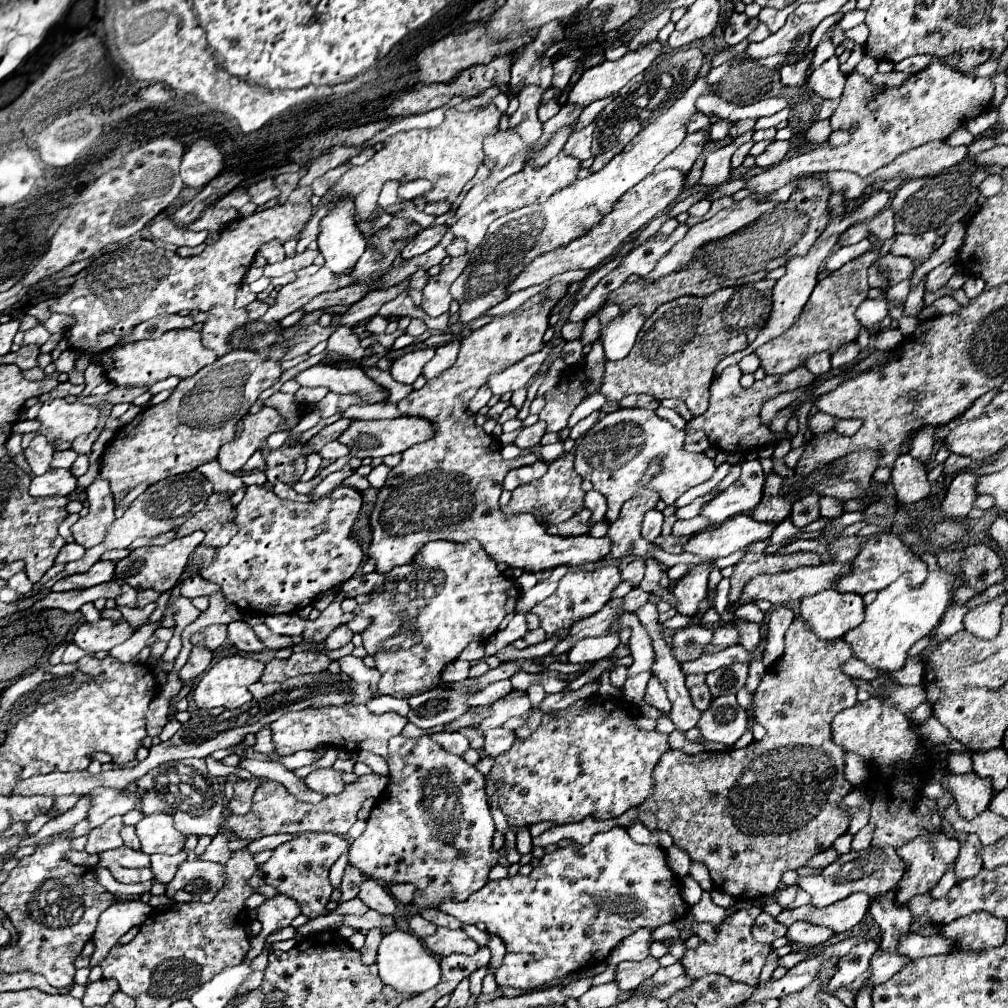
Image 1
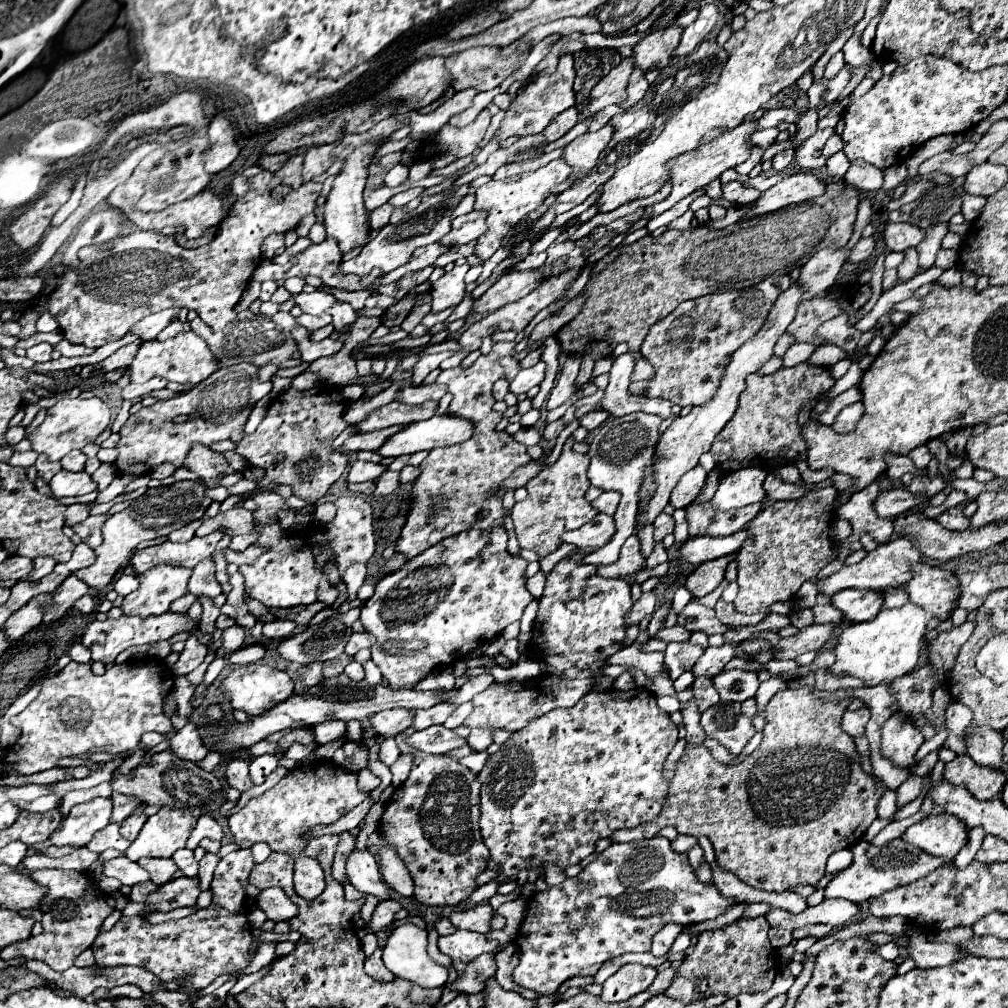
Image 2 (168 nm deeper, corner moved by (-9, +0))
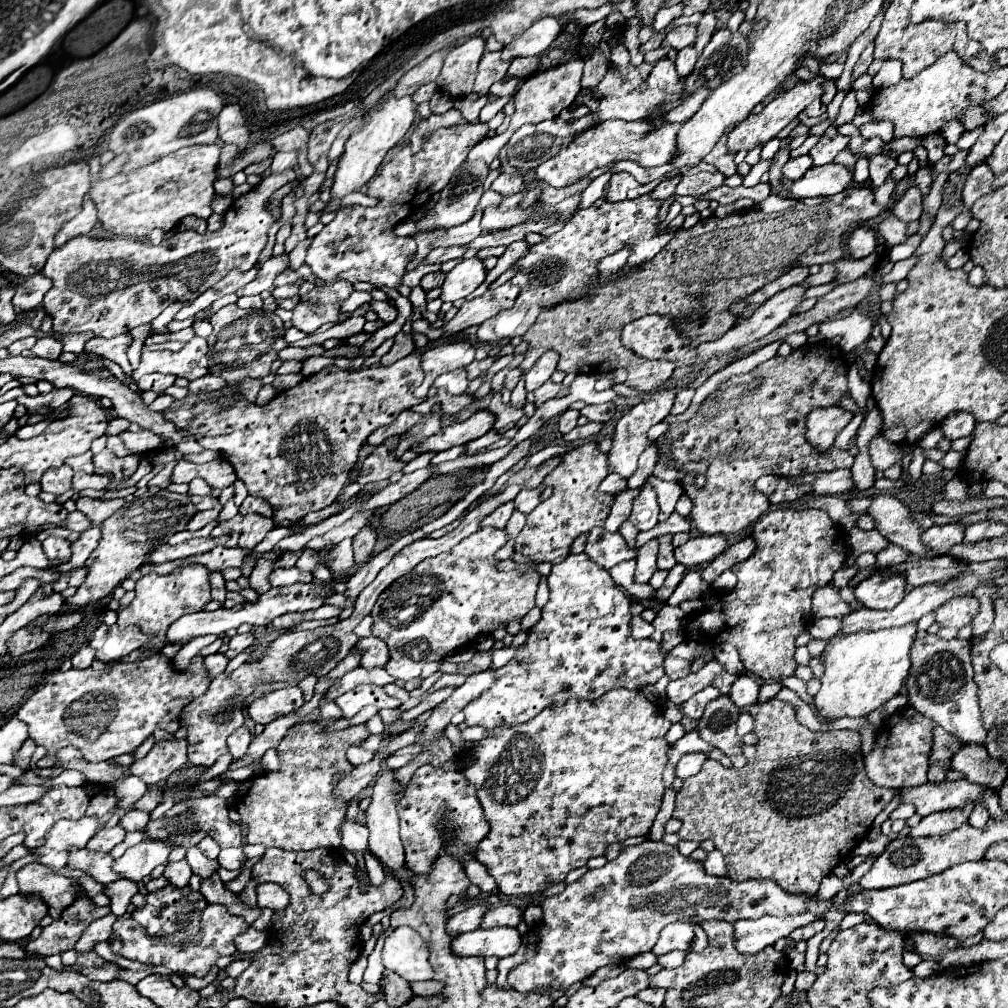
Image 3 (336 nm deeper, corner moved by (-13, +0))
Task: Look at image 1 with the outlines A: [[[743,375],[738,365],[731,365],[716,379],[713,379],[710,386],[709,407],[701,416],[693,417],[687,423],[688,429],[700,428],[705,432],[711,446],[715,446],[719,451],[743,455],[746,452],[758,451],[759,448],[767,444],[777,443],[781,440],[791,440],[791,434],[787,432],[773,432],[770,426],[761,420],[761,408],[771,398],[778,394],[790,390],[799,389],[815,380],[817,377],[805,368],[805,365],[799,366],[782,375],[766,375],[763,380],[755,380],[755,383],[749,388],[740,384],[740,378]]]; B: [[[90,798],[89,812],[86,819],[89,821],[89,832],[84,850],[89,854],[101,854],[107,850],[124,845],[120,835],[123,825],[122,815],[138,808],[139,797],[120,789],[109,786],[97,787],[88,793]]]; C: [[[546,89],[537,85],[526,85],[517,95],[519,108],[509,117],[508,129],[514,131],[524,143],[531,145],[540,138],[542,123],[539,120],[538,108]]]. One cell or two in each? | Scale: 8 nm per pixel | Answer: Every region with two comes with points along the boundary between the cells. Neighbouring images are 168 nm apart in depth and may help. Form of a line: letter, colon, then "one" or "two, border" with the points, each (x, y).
A: one
B: two, border (121, 815), (112, 815), (92, 829)
C: one

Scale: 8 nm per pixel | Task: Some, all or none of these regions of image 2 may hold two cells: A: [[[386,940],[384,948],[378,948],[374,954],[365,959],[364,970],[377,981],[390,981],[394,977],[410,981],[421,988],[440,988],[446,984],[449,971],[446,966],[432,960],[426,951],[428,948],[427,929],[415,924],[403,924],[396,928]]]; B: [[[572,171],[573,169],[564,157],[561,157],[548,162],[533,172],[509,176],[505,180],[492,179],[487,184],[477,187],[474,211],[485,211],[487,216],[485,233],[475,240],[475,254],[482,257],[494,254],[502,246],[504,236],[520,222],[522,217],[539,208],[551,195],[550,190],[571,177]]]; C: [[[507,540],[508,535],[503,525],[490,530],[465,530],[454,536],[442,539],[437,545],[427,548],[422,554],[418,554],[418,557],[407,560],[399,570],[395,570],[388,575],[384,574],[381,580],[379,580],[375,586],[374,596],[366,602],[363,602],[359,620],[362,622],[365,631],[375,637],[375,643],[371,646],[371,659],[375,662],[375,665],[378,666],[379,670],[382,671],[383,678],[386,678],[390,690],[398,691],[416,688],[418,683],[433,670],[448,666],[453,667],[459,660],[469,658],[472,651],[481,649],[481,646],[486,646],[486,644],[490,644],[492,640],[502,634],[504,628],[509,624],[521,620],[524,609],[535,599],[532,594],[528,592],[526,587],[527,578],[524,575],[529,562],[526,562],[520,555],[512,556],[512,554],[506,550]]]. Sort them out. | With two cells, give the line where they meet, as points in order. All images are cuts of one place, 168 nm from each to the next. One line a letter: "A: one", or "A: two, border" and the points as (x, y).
A: two, border (383, 948), (381, 959), (385, 967), (394, 976)
B: one
C: one

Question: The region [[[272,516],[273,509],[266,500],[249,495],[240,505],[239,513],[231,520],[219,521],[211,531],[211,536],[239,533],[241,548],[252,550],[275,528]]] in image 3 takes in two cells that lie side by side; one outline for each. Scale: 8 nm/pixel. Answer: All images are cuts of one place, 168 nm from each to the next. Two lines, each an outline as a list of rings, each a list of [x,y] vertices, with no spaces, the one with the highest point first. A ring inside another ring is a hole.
[[[249,495],[240,505],[239,514],[244,516],[245,514],[254,513],[260,514],[260,516],[267,516],[267,518],[272,518],[273,509],[271,509],[270,505],[267,505],[266,500],[263,500],[263,498]]]
[[[236,514],[231,520],[219,521],[211,531],[211,536],[223,536],[236,532],[240,534],[240,546],[252,550],[260,544],[266,534],[275,528],[275,522],[267,516],[260,514]]]

